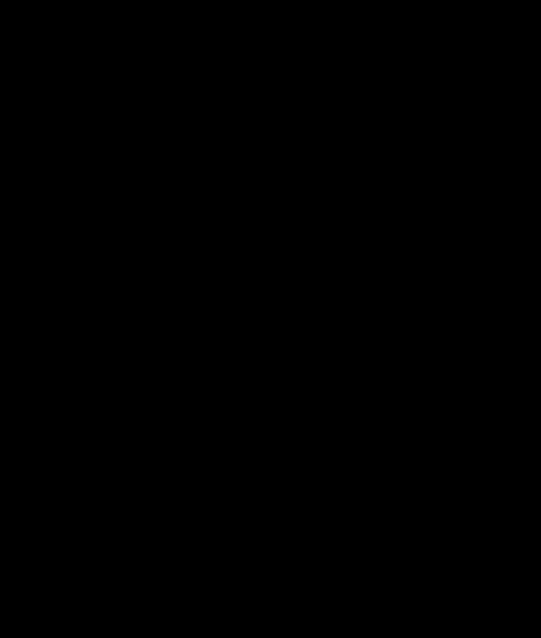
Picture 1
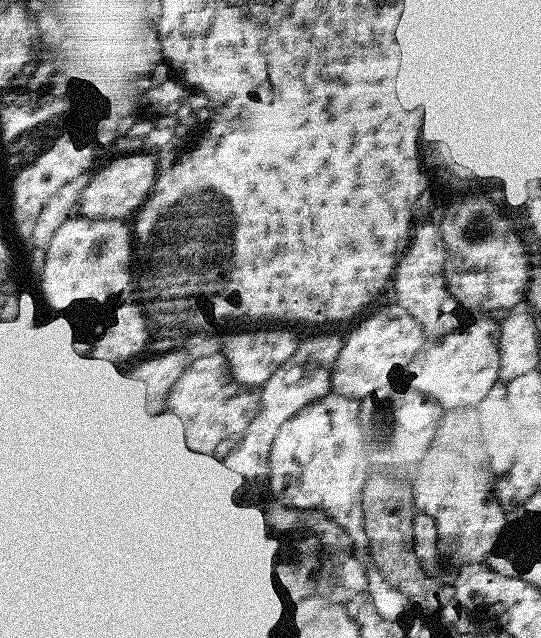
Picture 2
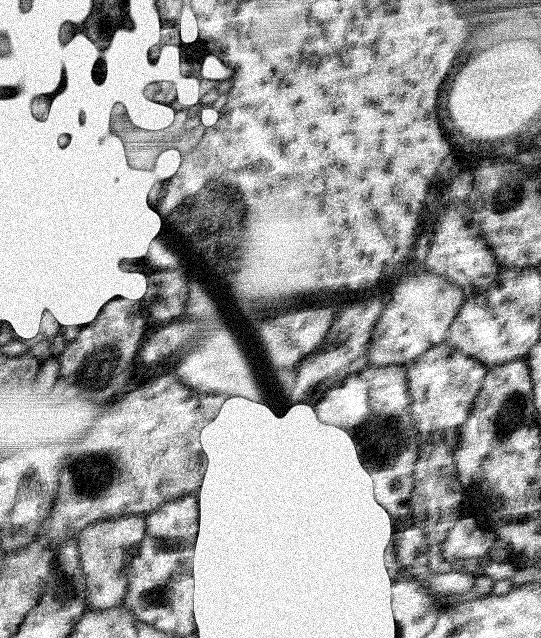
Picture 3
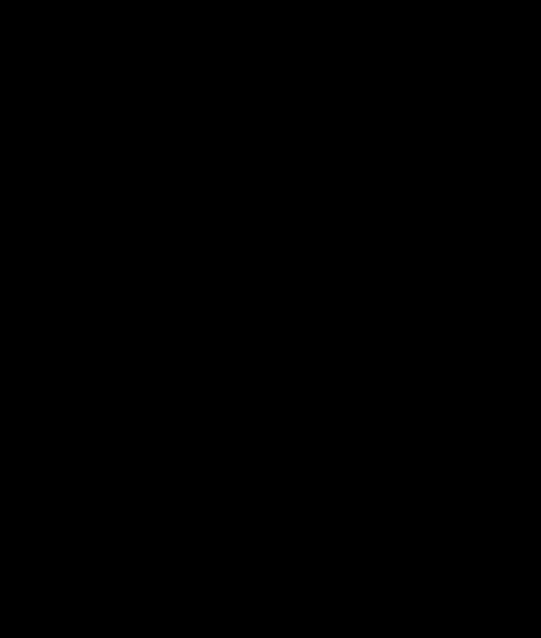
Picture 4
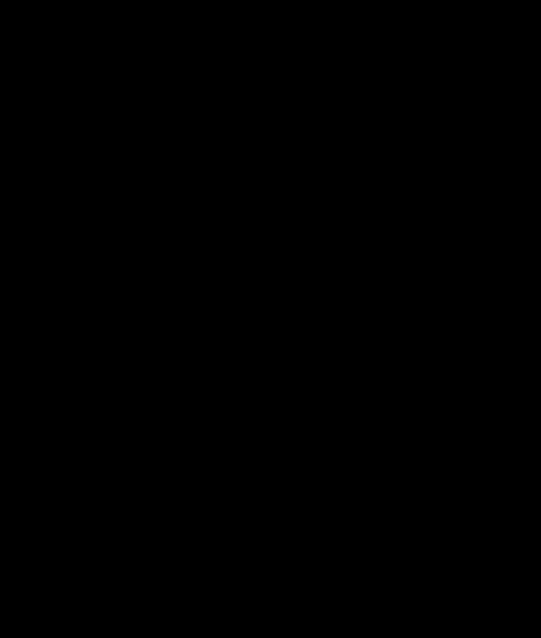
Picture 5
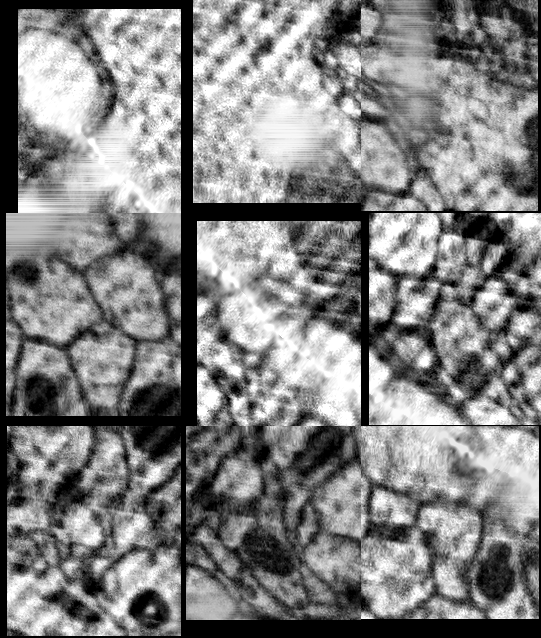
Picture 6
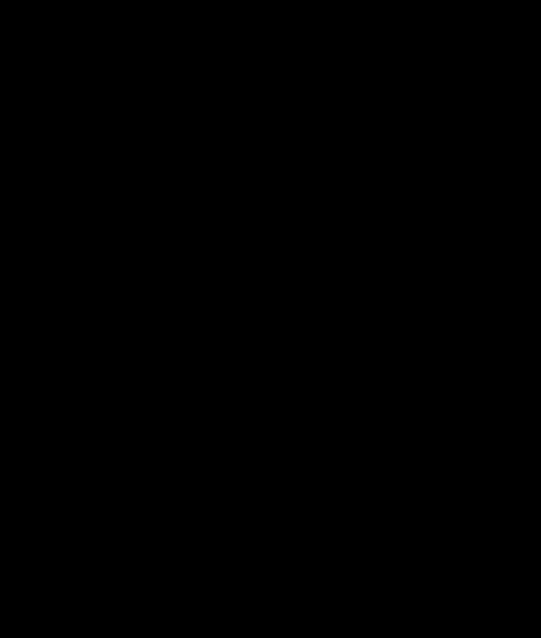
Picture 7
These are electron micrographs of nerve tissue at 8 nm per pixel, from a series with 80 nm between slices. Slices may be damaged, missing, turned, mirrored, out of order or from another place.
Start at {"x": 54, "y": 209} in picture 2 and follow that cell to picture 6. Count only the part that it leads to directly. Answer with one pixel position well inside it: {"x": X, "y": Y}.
{"x": 425, "y": 189}

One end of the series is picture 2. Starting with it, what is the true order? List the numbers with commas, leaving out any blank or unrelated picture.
2, 3, 6

